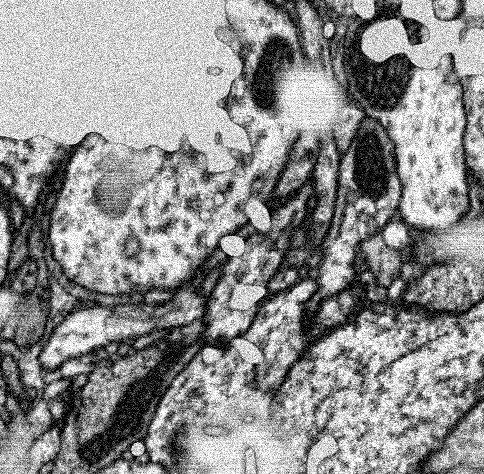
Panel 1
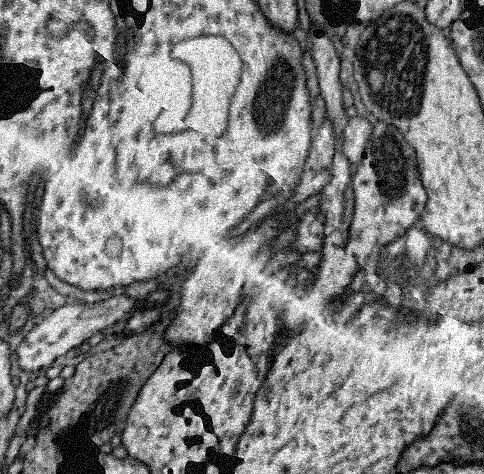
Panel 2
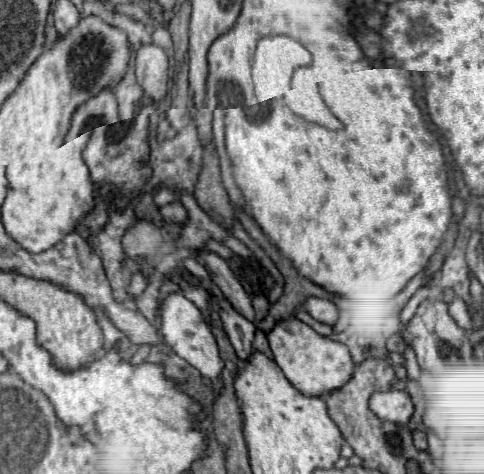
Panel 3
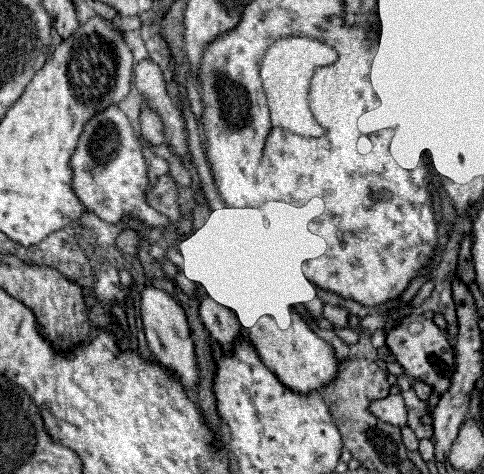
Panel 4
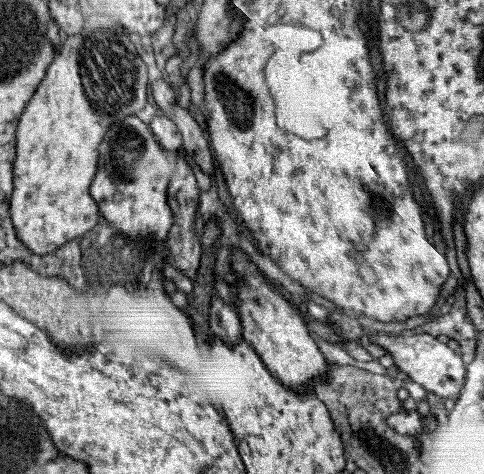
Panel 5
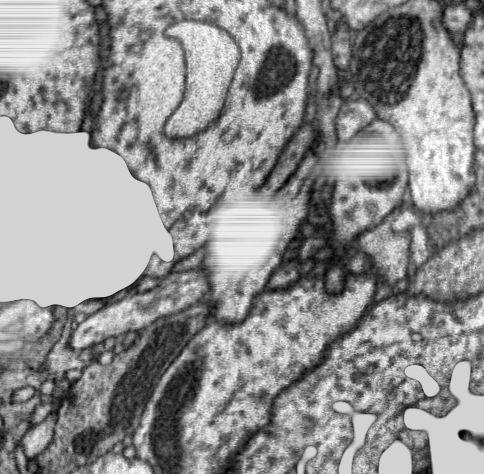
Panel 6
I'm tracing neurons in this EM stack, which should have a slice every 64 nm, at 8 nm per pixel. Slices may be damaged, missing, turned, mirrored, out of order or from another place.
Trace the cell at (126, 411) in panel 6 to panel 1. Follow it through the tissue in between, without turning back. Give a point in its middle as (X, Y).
(115, 410)

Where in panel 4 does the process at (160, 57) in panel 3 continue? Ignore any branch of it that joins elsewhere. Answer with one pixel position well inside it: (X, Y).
(149, 78)

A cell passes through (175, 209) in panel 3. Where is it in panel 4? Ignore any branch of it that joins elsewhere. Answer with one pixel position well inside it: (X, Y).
(110, 169)

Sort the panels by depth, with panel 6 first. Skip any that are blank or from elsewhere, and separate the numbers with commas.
6, 1, 2, 5, 4, 3

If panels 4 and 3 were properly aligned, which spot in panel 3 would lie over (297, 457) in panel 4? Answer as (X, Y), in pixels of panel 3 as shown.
(297, 444)

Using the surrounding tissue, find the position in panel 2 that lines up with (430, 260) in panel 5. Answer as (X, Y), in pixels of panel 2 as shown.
(54, 231)

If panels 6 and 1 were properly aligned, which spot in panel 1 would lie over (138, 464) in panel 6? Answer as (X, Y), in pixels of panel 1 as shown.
(150, 467)

